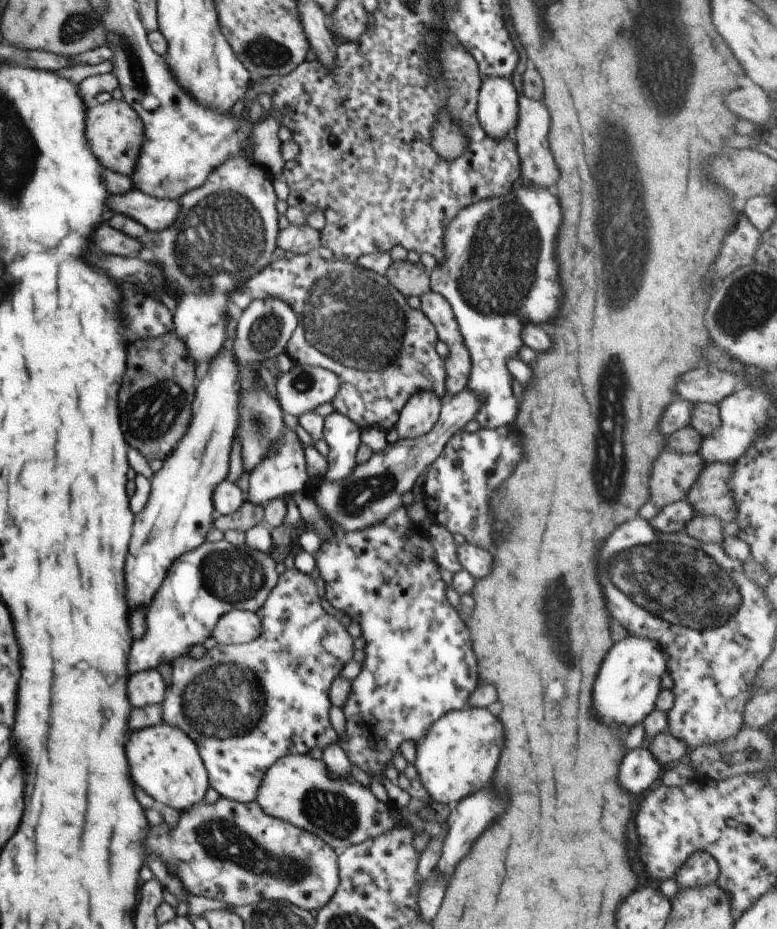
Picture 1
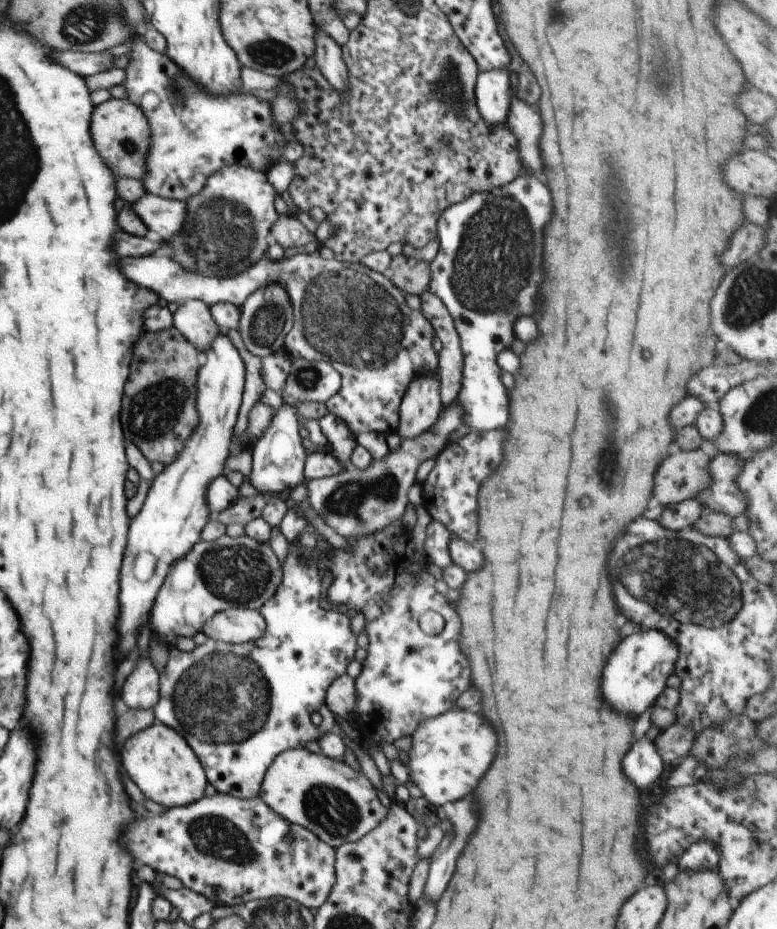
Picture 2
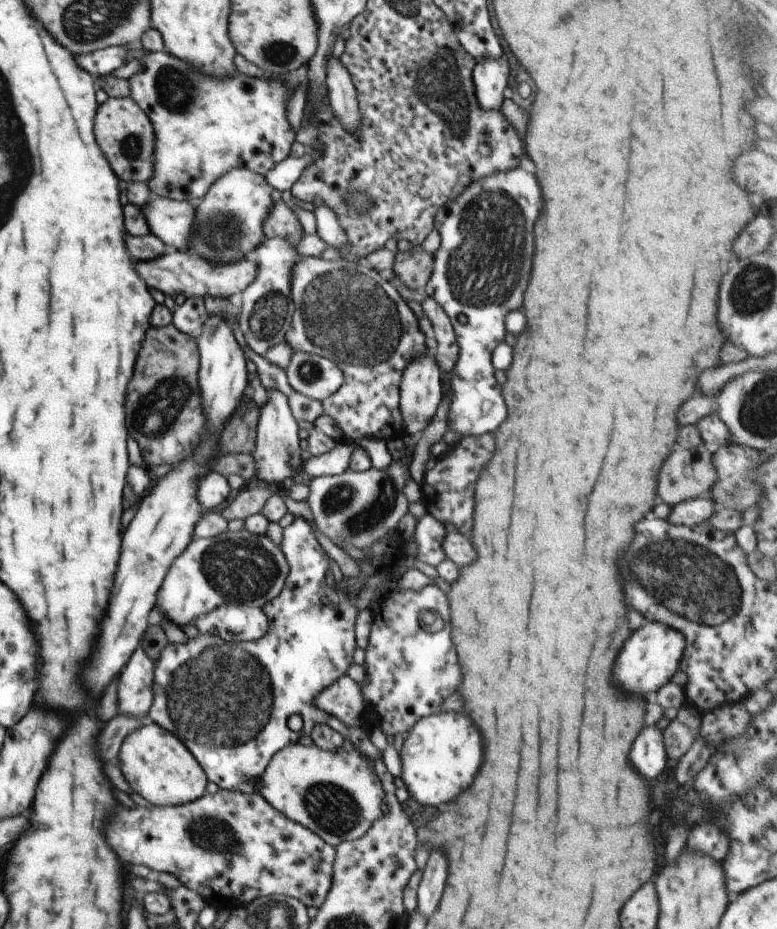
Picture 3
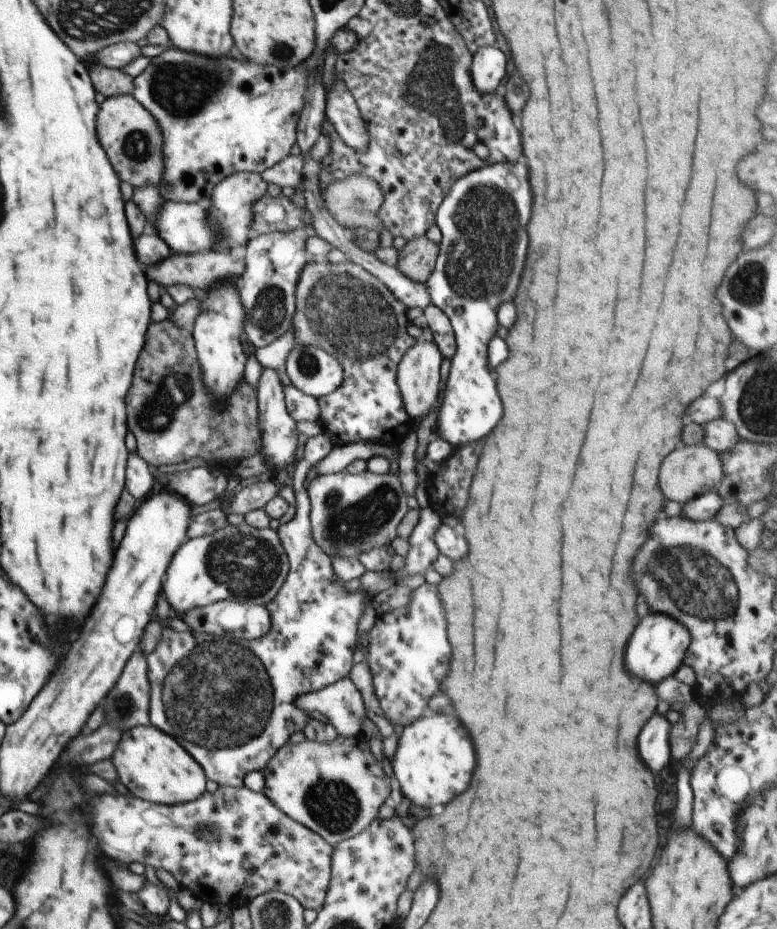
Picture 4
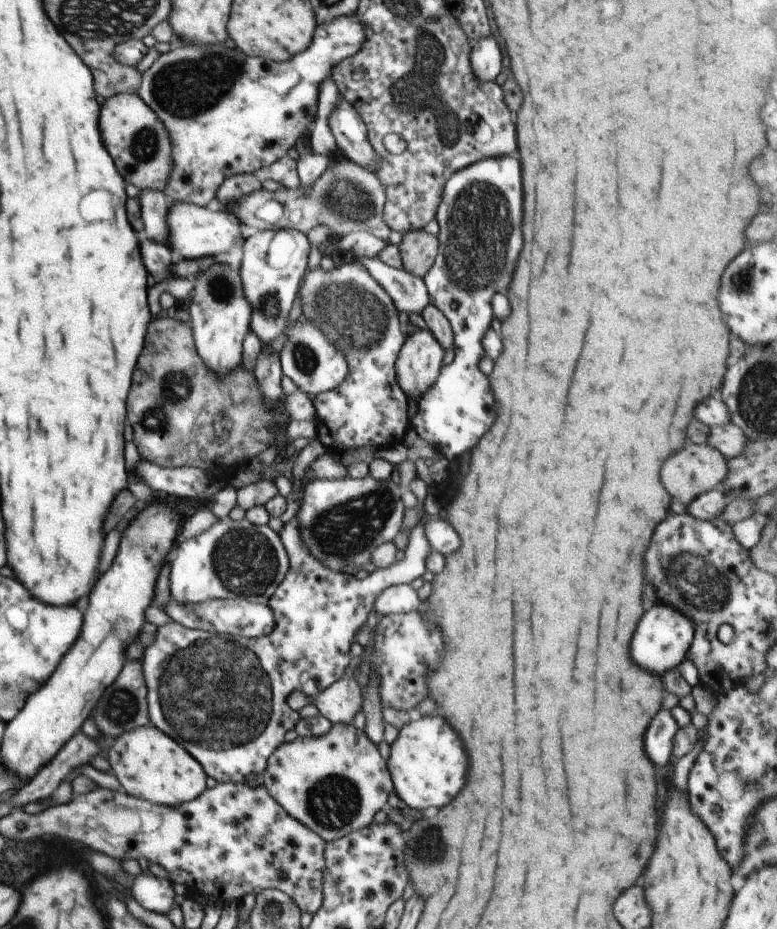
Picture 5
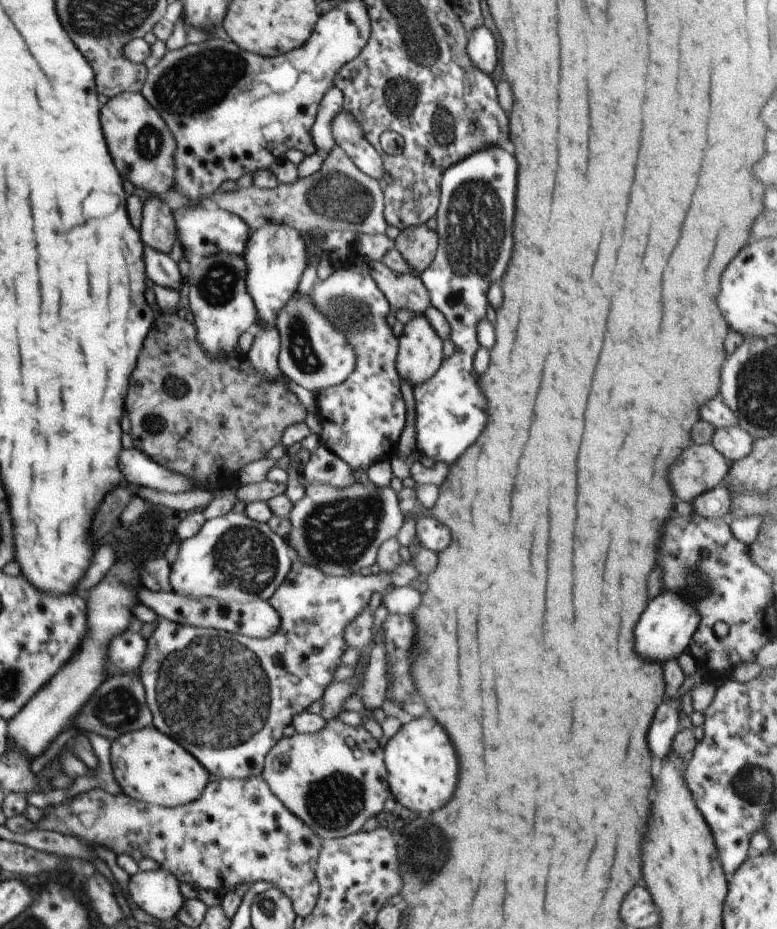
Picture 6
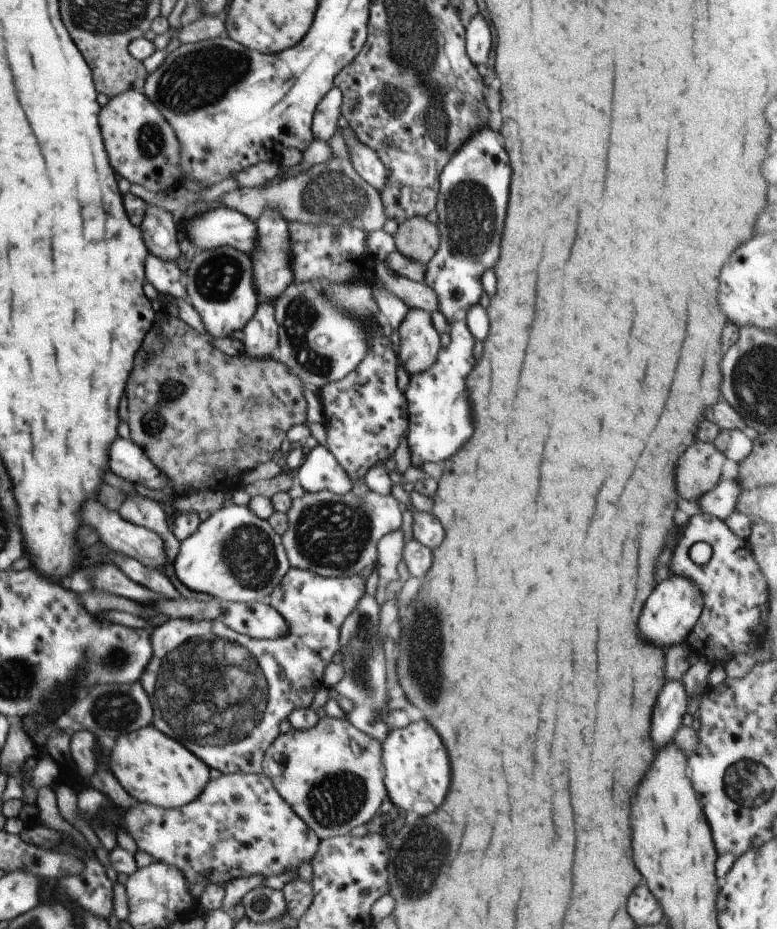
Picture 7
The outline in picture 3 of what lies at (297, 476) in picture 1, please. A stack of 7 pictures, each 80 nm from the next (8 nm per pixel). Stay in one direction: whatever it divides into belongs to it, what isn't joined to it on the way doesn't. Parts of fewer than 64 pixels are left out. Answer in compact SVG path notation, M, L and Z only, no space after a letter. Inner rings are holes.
M266 384L266 390L270 400L259 408L259 421L257 422L257 435L255 447L251 452L255 462L256 478L262 482L276 482L282 485L286 478L295 478L300 475L304 461L302 460L302 449L300 449L299 423L294 418L288 399L282 391L274 390L271 385Z

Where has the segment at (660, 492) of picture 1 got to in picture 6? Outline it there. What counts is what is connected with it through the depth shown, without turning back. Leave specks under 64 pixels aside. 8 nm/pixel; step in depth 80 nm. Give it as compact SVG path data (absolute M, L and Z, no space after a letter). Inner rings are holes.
M710 442L706 446L688 446L670 466L668 480L674 494L682 502L692 502L697 496L723 483L731 462Z

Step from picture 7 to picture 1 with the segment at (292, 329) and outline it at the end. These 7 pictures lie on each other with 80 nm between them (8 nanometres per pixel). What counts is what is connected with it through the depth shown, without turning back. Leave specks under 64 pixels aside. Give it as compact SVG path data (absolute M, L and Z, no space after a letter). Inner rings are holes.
M293 363L276 382L277 399L286 414L300 416L331 403L340 383L336 373L322 367Z

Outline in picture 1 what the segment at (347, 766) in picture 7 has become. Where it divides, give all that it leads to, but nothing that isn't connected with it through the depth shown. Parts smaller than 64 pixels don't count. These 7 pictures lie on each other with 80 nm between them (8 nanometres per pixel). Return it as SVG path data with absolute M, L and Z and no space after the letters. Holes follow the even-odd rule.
M286 755L274 762L266 771L254 801L271 817L319 836L337 855L349 846L388 833L399 824L401 818L414 834L427 831L429 826L406 807L395 809L389 802L379 801L370 788L356 782L352 775L334 778L324 761L315 760L309 755Z

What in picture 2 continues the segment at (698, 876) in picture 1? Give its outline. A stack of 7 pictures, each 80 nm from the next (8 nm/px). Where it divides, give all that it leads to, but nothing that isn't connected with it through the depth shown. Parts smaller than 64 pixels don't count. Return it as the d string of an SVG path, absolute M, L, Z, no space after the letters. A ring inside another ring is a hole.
M705 839L690 845L677 861L680 871L688 870L691 873L716 871L718 866L719 850L714 843Z

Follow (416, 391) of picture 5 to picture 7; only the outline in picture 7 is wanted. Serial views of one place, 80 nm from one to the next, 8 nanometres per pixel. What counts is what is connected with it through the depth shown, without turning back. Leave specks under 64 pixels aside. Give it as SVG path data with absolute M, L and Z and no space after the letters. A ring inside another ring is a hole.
M409 309L399 326L399 334L398 362L410 378L434 366L442 346L440 334L434 328L429 312Z

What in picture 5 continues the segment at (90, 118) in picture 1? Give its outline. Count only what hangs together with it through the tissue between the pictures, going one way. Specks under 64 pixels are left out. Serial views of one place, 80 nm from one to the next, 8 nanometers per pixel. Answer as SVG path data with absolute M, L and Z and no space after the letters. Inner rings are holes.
M120 93L106 99L100 110L100 132L126 184L133 184L141 191L163 192L172 174L172 140L164 122L137 93Z

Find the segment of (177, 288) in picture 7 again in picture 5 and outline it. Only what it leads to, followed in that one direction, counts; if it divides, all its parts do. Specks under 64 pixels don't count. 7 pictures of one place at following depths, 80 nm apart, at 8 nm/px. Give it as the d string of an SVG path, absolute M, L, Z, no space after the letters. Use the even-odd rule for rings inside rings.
M144 240L140 242L140 254L142 254L142 262L146 266L146 270L152 274L157 282L163 282L168 278L175 278L172 274L172 256L171 248L167 244L160 242L152 242L152 240Z

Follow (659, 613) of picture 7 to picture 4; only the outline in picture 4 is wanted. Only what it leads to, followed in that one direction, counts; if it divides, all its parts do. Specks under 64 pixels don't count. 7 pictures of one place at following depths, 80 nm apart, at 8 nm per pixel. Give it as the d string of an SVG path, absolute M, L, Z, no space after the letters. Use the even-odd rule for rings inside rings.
M648 614L646 618L640 620L640 624L636 626L636 630L626 646L626 654L624 654L626 670L630 672L630 676L650 682L652 686L656 687L664 678L675 675L685 662L691 642L690 630L682 622L678 622L666 614Z

